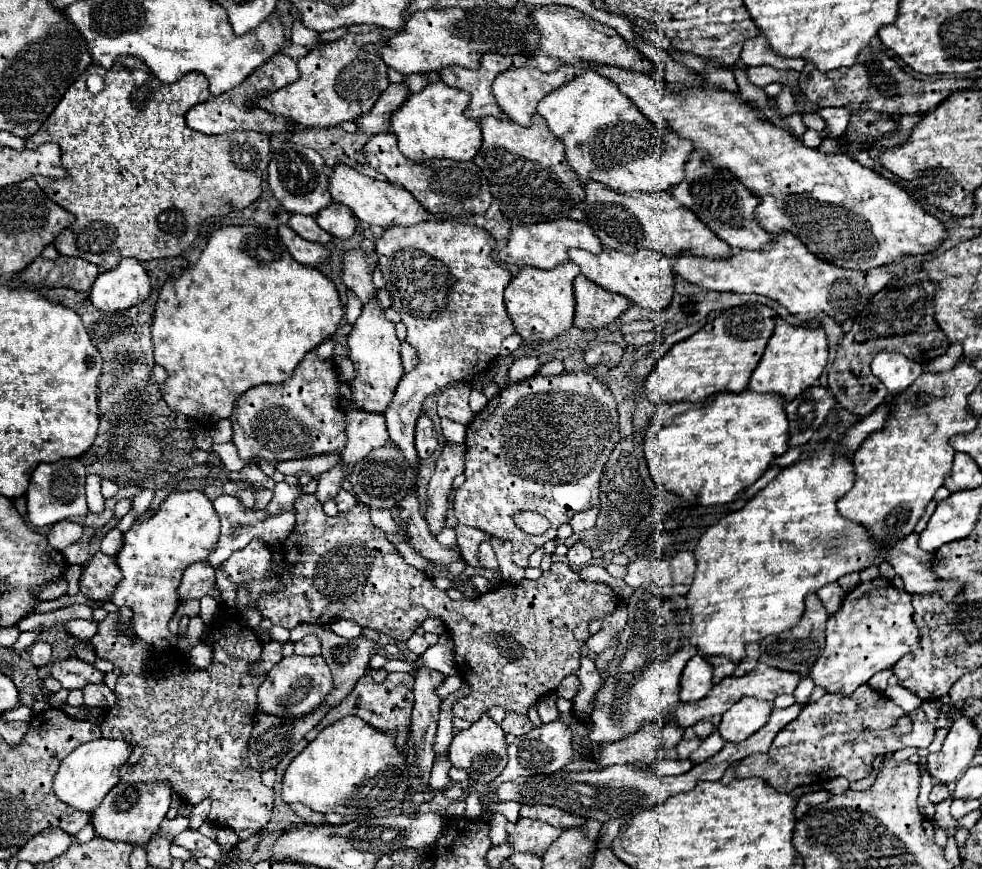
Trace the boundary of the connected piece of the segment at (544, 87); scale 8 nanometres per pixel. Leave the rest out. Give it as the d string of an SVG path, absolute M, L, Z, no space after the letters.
M562 65L558 71L554 73L542 73L536 67L520 67L520 69L512 69L512 71L504 71L496 77L494 81L494 97L498 101L498 105L502 107L502 111L506 115L510 115L510 119L522 127L530 125L532 115L536 113L536 107L540 103L540 99L544 99L548 95L548 91L558 89L560 85L570 83L572 79L576 79L582 73L580 67L572 67L572 65Z

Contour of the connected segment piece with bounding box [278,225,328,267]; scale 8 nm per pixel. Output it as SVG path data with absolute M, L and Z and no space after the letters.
M280 225L280 227L278 227L278 235L282 237L284 245L288 247L288 251L292 253L292 257L294 257L298 263L304 263L304 265L308 265L308 267L318 267L318 263L328 257L326 249L324 249L322 245L302 239L302 237L300 237L298 233L294 233L288 225Z

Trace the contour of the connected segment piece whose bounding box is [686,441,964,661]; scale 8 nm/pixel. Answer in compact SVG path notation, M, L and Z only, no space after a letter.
M826 441L824 445L818 445L810 457L782 469L766 489L746 503L746 507L736 513L728 513L716 525L706 529L694 551L698 569L690 593L686 595L692 615L690 641L702 655L726 655L734 661L744 659L748 643L784 633L798 623L804 613L804 599L808 593L814 593L828 583L836 583L850 571L864 571L884 561L892 563L894 571L902 577L908 593L912 595L938 593L946 603L952 603L964 591L962 583L946 581L932 573L934 557L932 553L918 549L918 533L910 533L902 543L894 543L894 547L878 551L878 547L870 543L870 531L866 531L866 527L838 515L836 501L852 489L854 479L856 471L848 459L846 447Z

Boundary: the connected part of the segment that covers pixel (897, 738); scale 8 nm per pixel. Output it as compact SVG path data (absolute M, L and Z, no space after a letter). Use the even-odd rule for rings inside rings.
M862 685L850 697L824 695L820 701L808 703L800 715L776 735L766 755L750 755L738 763L736 779L760 777L778 793L790 793L800 785L822 783L834 777L858 781L866 777L868 767L878 757L886 757L904 747L928 747L934 739L934 731L936 727L926 721L920 707L906 713L884 693ZM906 715L912 719L912 731L904 735L890 733L890 727Z

